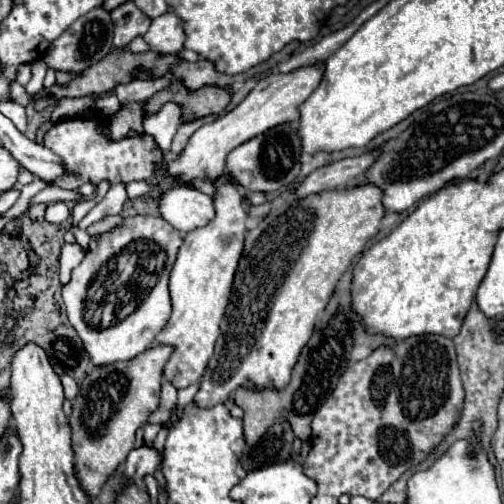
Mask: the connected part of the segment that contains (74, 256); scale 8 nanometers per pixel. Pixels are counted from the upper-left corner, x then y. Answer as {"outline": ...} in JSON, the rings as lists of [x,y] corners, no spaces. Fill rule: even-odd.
{"outline":[[[72,242],[72,244],[64,244],[62,246],[62,254],[60,254],[60,282],[66,284],[70,280],[70,272],[72,268],[76,268],[84,258],[84,250],[80,244]]]}

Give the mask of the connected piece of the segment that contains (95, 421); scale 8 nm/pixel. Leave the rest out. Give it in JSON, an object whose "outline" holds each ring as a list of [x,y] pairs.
{"outline":[[[158,344],[128,362],[94,366],[84,378],[78,398],[72,400],[68,426],[72,430],[72,450],[76,458],[74,472],[88,498],[94,500],[100,494],[106,480],[134,448],[136,430],[142,428],[158,408],[164,366],[172,352],[174,346]]]}

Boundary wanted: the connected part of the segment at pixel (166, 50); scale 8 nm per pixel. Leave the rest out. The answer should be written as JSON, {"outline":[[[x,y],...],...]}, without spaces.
{"outline":[[[166,12],[152,20],[150,30],[144,34],[144,40],[152,50],[162,54],[178,54],[184,46],[186,32],[184,20],[176,12]]]}

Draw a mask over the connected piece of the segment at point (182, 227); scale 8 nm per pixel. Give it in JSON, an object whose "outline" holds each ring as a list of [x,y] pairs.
{"outline":[[[174,186],[156,200],[160,216],[180,232],[206,226],[214,218],[212,198],[192,186]]]}

